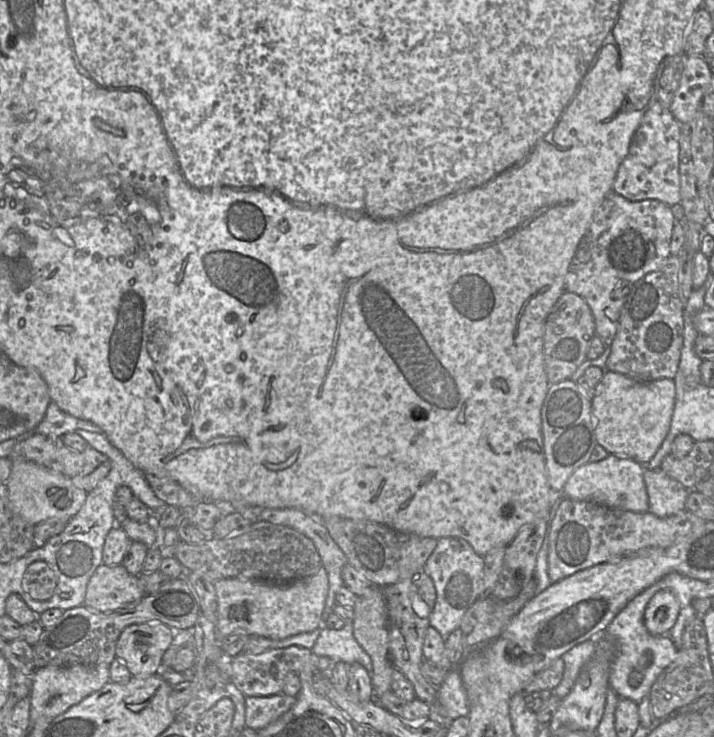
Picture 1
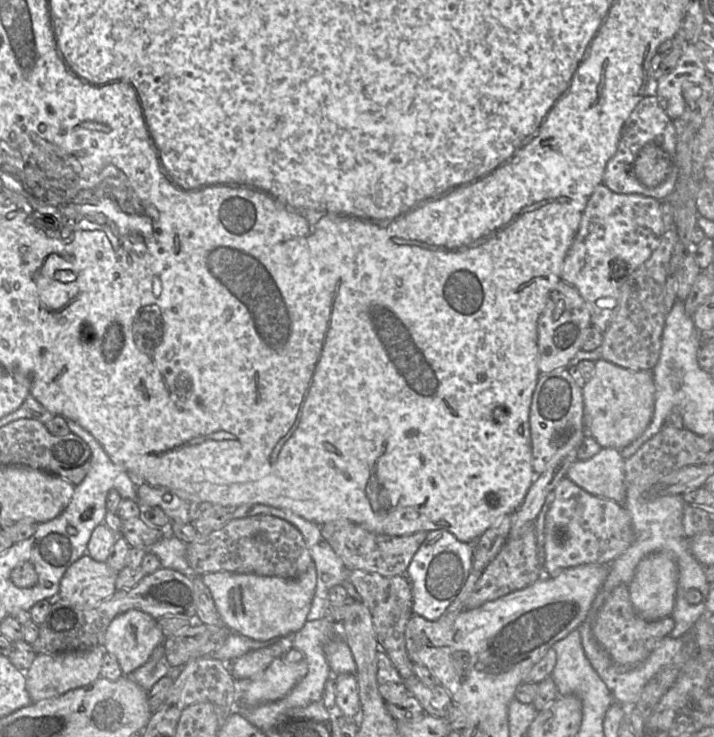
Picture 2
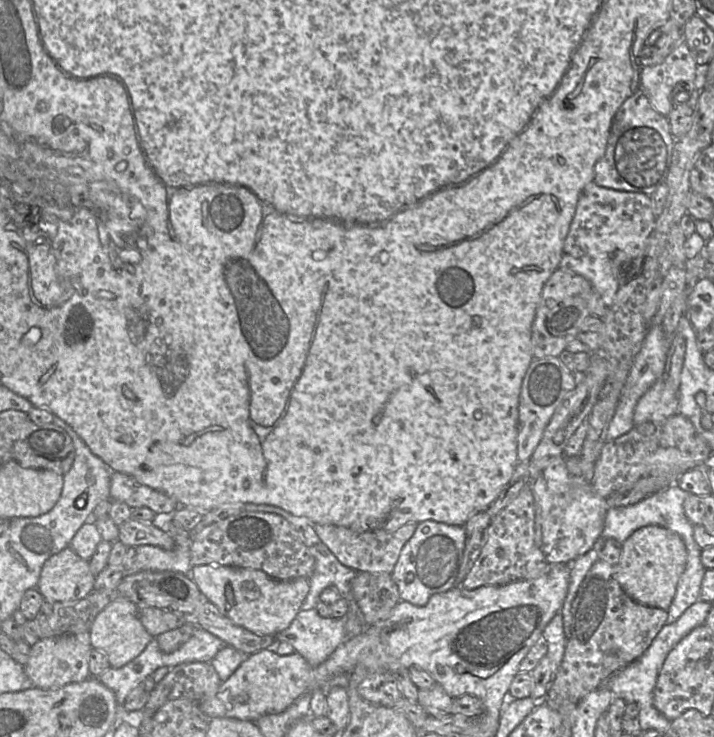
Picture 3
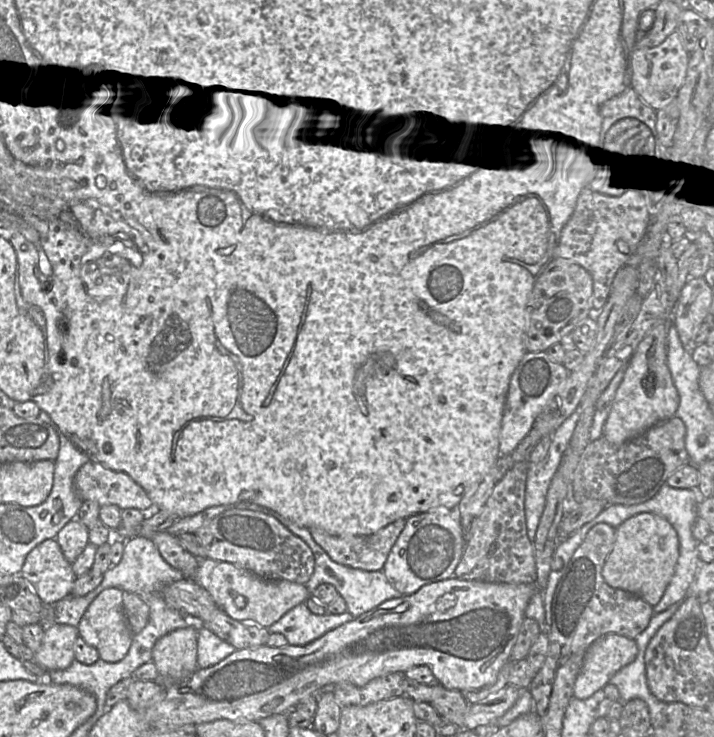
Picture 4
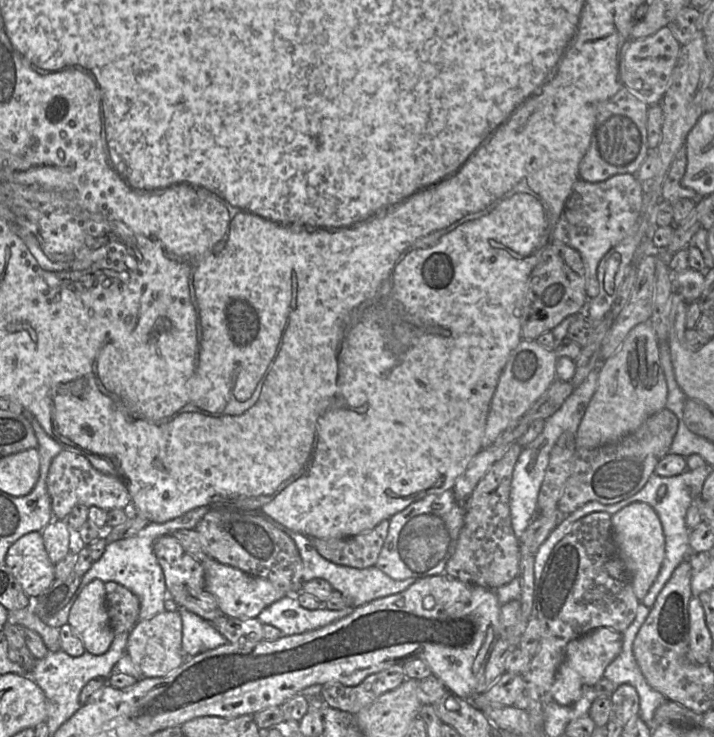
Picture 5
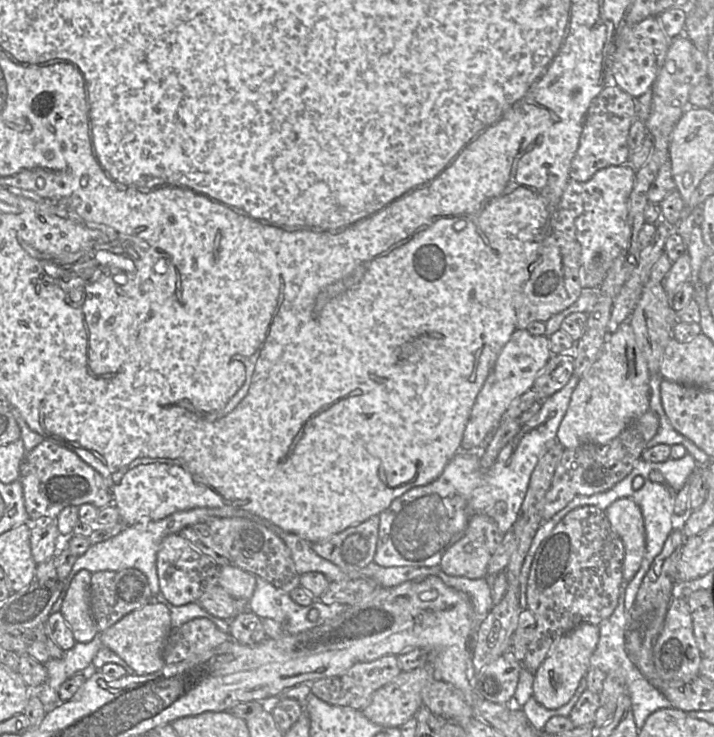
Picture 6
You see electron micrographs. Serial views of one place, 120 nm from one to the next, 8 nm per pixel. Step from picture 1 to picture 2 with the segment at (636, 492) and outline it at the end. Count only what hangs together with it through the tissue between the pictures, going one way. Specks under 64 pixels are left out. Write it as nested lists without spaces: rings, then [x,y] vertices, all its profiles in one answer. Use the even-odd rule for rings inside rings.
[[[601,448],[593,457],[576,460],[567,469],[567,477],[587,492],[624,503],[627,487],[625,458],[615,448]]]

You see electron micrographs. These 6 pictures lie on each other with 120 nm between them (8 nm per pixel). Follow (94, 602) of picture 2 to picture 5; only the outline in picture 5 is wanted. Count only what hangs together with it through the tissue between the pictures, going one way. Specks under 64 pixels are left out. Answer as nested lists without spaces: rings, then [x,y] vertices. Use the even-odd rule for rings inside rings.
[[[41,532],[27,533],[14,542],[5,565],[29,597],[41,595],[55,580],[55,564],[48,557]]]

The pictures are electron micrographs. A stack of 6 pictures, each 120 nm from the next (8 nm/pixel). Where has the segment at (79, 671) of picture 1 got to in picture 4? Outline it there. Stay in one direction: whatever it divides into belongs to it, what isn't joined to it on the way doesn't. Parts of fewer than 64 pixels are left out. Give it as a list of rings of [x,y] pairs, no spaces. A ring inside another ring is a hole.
[[[54,623],[45,627],[41,646],[35,652],[33,661],[46,671],[66,669],[75,660],[74,643],[78,636],[75,626]]]

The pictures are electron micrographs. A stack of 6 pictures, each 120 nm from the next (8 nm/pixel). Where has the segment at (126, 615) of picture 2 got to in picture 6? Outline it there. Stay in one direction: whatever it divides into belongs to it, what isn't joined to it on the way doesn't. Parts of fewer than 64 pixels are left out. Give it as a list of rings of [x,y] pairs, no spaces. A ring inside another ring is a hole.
[[[85,569],[75,575],[61,607],[61,613],[72,630],[74,639],[80,643],[91,642],[100,633],[91,613],[91,575]]]

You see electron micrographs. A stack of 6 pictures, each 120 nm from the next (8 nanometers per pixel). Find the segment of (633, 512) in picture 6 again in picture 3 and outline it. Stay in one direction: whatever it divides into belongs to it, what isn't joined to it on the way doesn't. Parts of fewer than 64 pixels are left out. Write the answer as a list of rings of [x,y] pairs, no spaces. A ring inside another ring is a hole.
[[[644,526],[634,531],[622,544],[615,578],[625,594],[635,602],[667,611],[685,569],[687,552],[681,538],[670,530]]]

